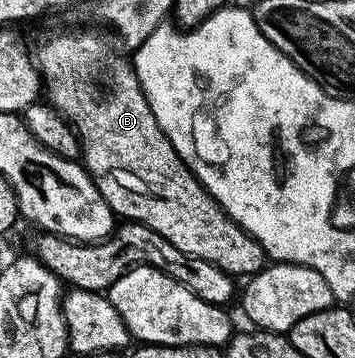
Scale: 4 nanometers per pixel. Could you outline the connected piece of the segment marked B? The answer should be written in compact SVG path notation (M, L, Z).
M74 30L71 34L52 35L47 42L39 44L38 54L36 50L36 65L44 83L45 101L53 106L54 109L74 127L74 133L80 143L80 158L85 165L86 173L90 175L90 179L96 184L96 188L102 193L104 200L119 219L139 222L148 228L152 228L152 232L160 232L160 236L164 236L164 240L168 240L168 244L180 248L180 252L191 254L200 260L208 260L213 266L219 266L225 274L231 276L239 276L238 274L253 276L257 274L263 266L267 265L268 259L265 250L262 249L262 246L251 234L245 234L244 231L223 212L218 201L199 184L196 175L186 167L184 160L176 152L176 148L172 148L168 136L162 131L160 124L156 124L156 116L152 112L152 108L144 96L144 88L136 76L133 61L131 61L127 55L125 58L125 56L121 54L123 51L119 49L117 45L115 46L116 47L114 47L108 39L101 38L100 35L93 34L90 30Z

